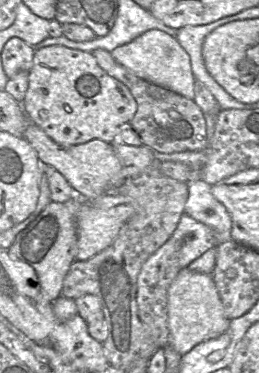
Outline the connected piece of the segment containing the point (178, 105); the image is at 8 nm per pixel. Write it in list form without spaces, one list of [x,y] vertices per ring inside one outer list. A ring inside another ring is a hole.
[[[104,49],[92,52],[99,66],[110,76],[122,82],[131,91],[137,103],[137,111],[130,121],[142,144],[159,153],[202,151],[207,148],[206,119],[194,100],[176,92],[152,84],[119,64]]]

